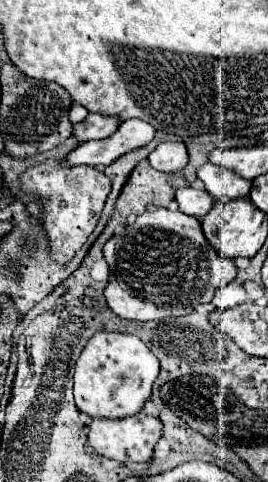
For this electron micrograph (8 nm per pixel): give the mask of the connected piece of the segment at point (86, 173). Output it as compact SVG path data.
M46 160L22 174L22 190L40 198L44 206L42 222L50 236L52 258L64 264L74 258L74 254L82 248L82 244L96 228L106 196L110 192L110 178L90 166L64 168L62 160Z

